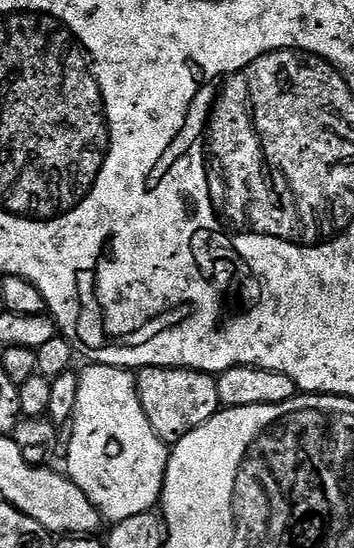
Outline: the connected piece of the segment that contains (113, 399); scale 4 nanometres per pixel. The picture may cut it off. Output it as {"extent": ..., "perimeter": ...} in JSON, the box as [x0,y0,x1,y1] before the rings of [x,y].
{"extent":[66,364,170,524],"perimeter":[[[95,364],[85,365],[85,370],[79,371],[80,383],[78,384],[77,404],[73,410],[73,435],[70,439],[69,454],[66,459],[66,473],[74,484],[78,484],[78,488],[82,488],[82,492],[86,492],[86,496],[90,500],[90,504],[94,504],[94,508],[98,508],[101,519],[105,523],[115,524],[122,520],[130,520],[130,516],[138,516],[139,514],[147,514],[157,509],[160,495],[164,493],[164,477],[168,471],[168,456],[170,453],[169,443],[165,442],[154,432],[154,428],[150,428],[150,420],[146,420],[146,412],[142,412],[142,404],[138,400],[138,392],[136,391],[136,374],[133,371],[125,370],[123,366],[98,366]]]}

